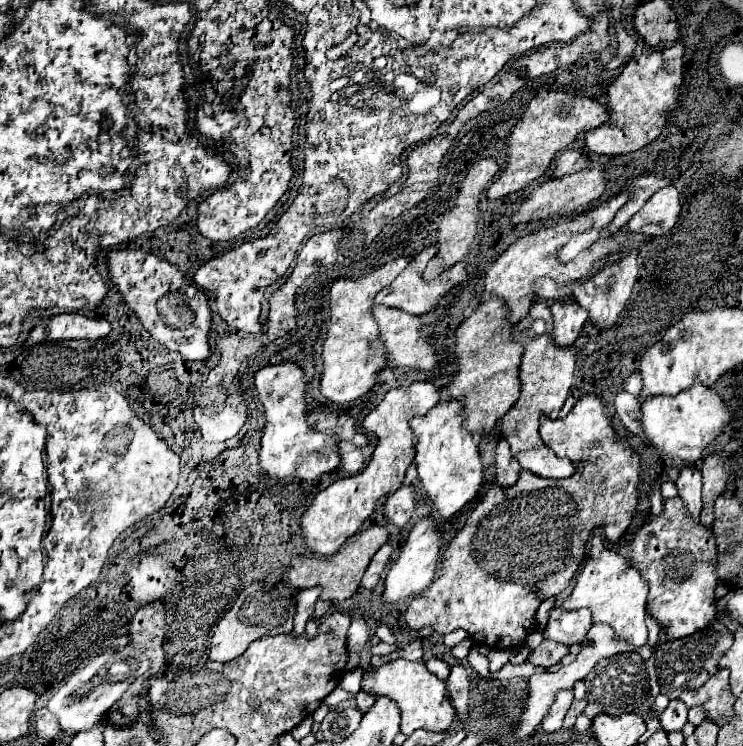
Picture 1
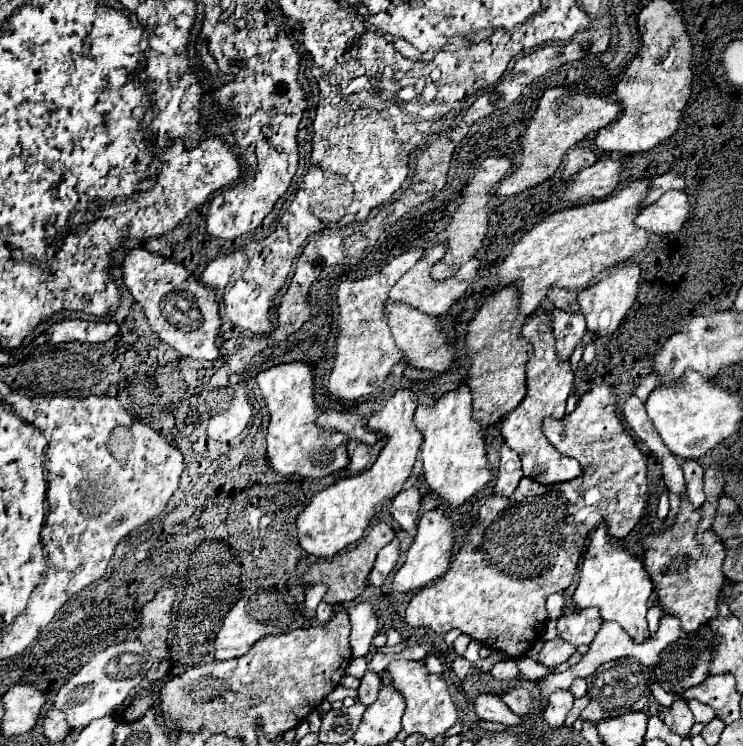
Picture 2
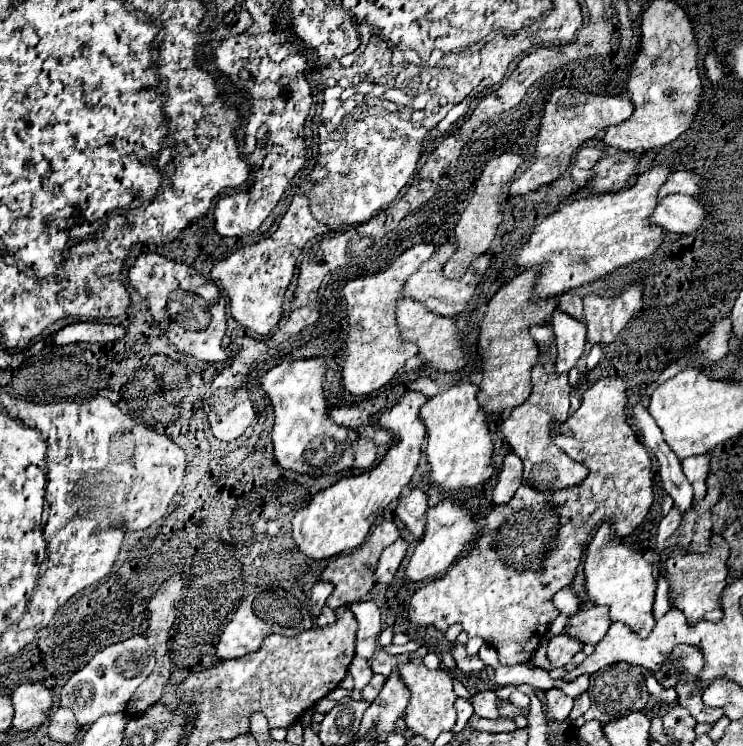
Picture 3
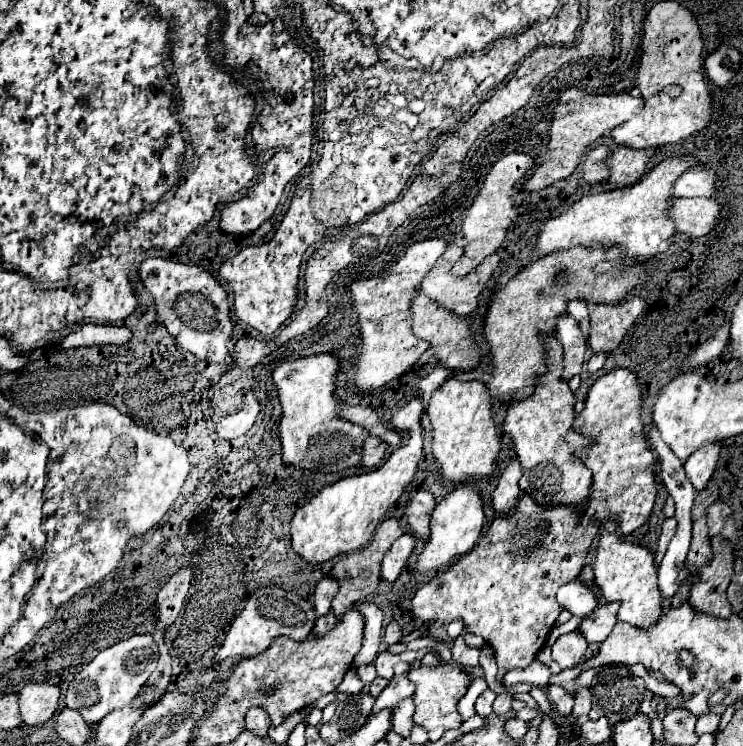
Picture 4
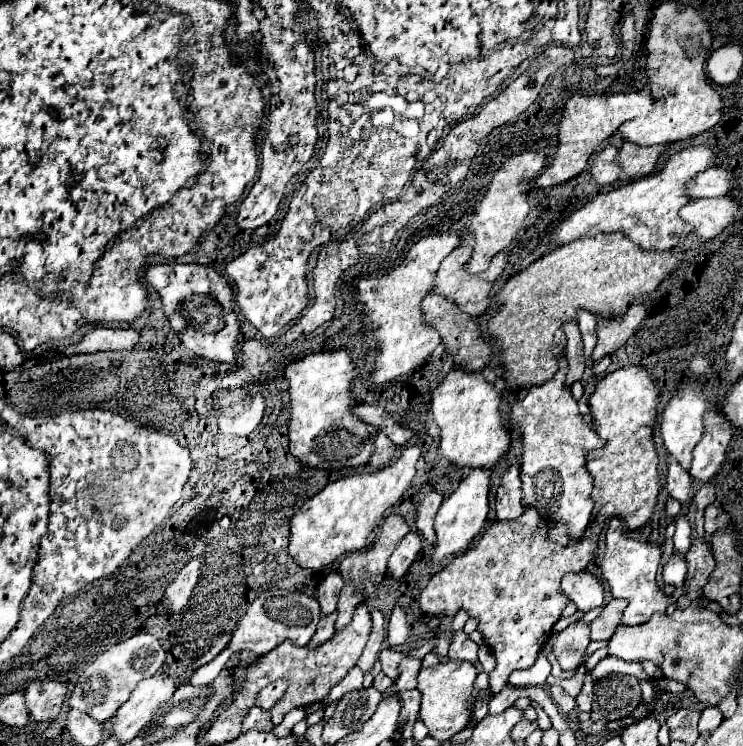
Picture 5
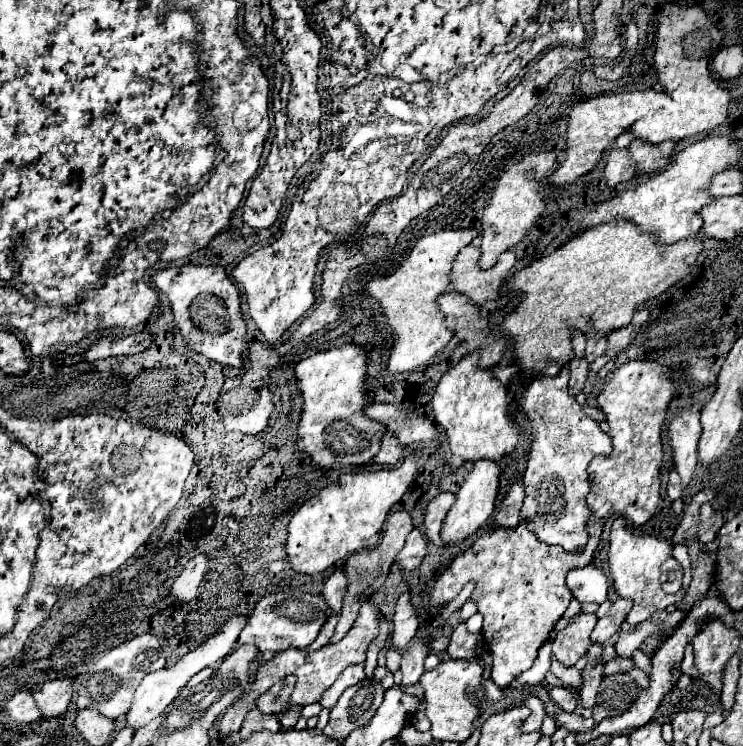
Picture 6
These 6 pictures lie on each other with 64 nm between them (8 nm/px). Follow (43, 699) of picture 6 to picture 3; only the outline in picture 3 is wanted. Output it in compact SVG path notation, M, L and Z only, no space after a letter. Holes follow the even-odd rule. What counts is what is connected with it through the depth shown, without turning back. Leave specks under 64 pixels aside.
M22 684L10 694L14 716L12 730L30 730L48 720L48 712L54 704L52 690L42 684Z

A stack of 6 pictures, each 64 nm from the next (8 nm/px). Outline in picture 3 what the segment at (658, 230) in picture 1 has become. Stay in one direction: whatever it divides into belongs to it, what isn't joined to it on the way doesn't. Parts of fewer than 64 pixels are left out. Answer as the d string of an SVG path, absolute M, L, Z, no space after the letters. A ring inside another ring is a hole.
M668 194L656 204L648 220L650 224L664 228L664 232L686 234L702 226L704 214L706 212L696 198L684 194Z

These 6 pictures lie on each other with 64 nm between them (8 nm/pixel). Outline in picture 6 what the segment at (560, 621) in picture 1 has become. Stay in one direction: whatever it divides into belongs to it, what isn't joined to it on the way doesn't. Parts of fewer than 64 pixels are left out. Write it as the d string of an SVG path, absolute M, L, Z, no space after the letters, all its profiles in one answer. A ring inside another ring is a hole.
M618 598L610 610L606 612L606 616L602 616L598 622L596 622L596 628L592 630L592 642L606 642L610 636L614 636L618 630L620 630L620 624L624 622L626 614L630 612L632 608L632 600L626 600L626 598Z

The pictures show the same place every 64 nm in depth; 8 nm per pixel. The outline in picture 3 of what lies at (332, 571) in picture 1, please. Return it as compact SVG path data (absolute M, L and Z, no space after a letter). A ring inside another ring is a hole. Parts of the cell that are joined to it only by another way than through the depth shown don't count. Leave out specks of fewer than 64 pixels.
M386 520L386 522L380 522L366 538L366 542L356 548L356 552L350 552L350 554L342 554L338 558L334 558L322 572L320 572L320 580L324 582L330 582L334 584L334 592L332 596L328 598L328 606L332 610L340 608L340 606L346 606L346 604L352 604L356 600L360 600L364 594L368 594L368 590L374 586L374 570L376 570L376 562L382 554L382 550L386 546L390 546L396 538L400 536L400 530L394 522Z

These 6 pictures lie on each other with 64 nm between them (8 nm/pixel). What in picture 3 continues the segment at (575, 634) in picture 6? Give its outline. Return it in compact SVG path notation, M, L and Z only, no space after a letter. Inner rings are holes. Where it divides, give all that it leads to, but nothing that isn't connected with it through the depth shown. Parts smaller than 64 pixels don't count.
M566 634L554 636L548 642L548 652L546 652L550 666L566 666L572 660L572 656L582 650L582 646L584 646L582 642L570 638Z

